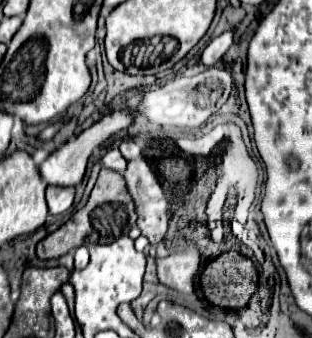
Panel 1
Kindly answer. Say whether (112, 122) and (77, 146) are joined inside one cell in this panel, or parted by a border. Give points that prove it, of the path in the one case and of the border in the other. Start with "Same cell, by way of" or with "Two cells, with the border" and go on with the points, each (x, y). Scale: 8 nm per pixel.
Same cell, by way of (95, 136)

